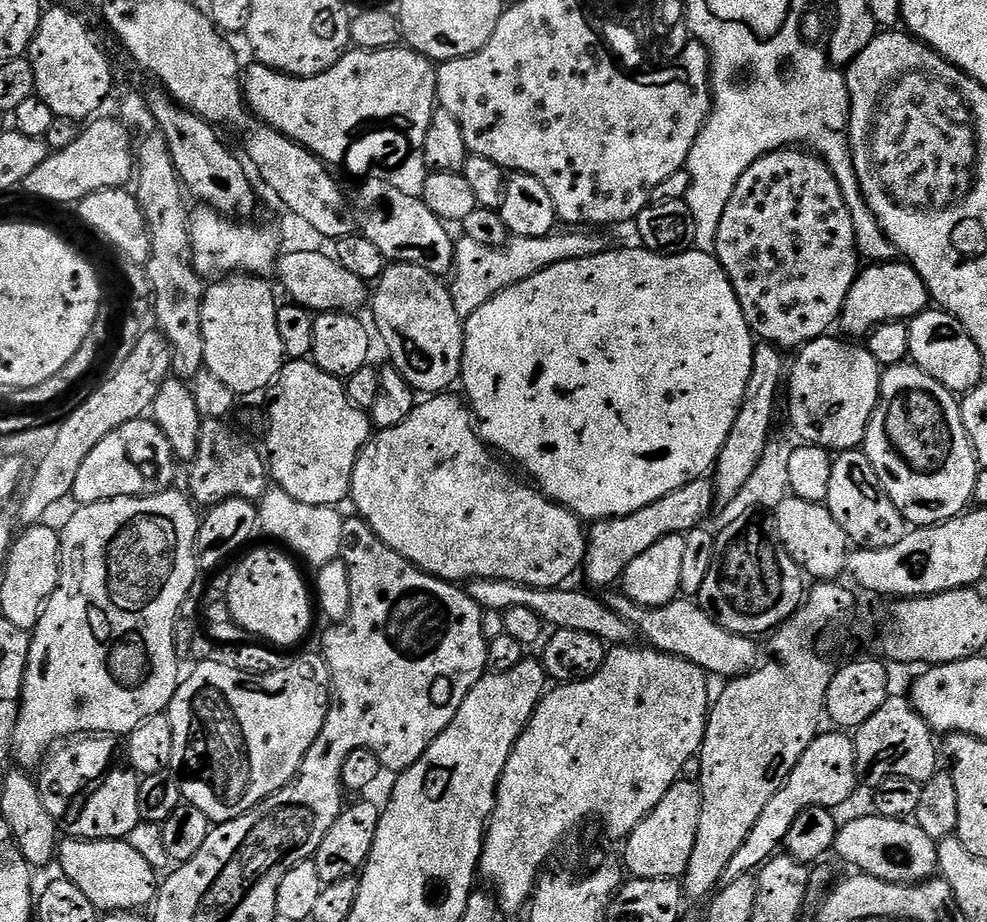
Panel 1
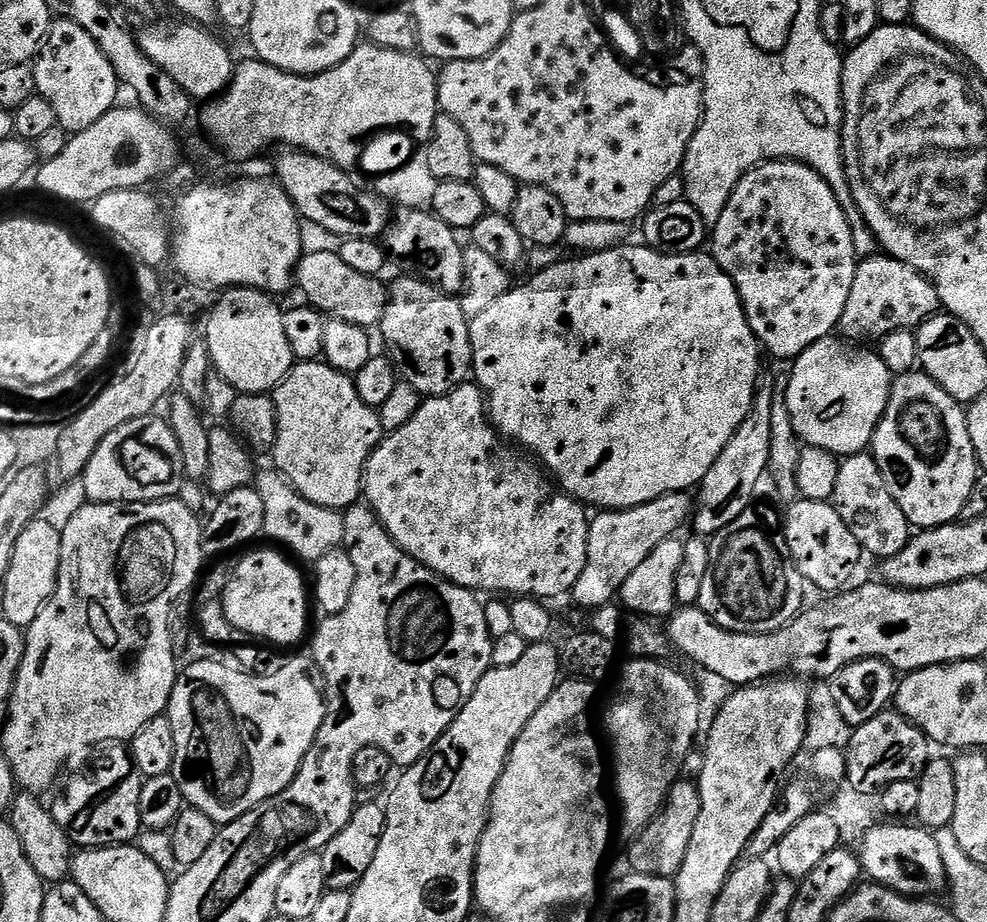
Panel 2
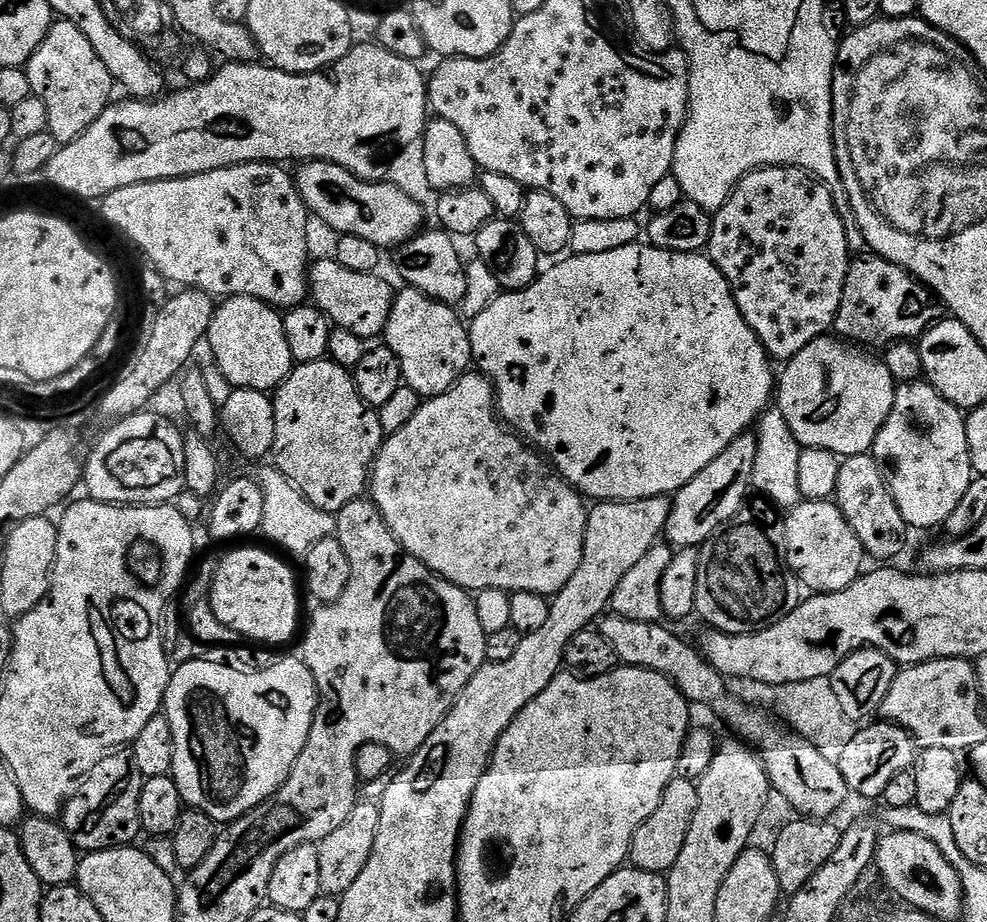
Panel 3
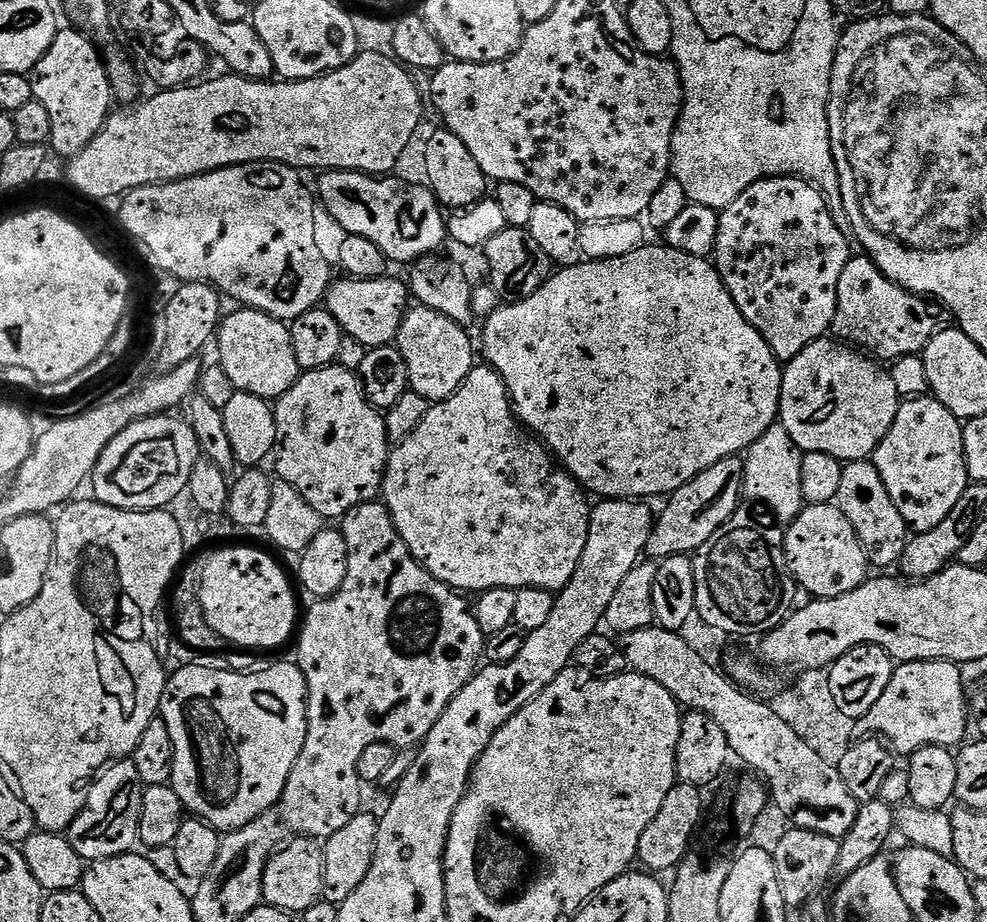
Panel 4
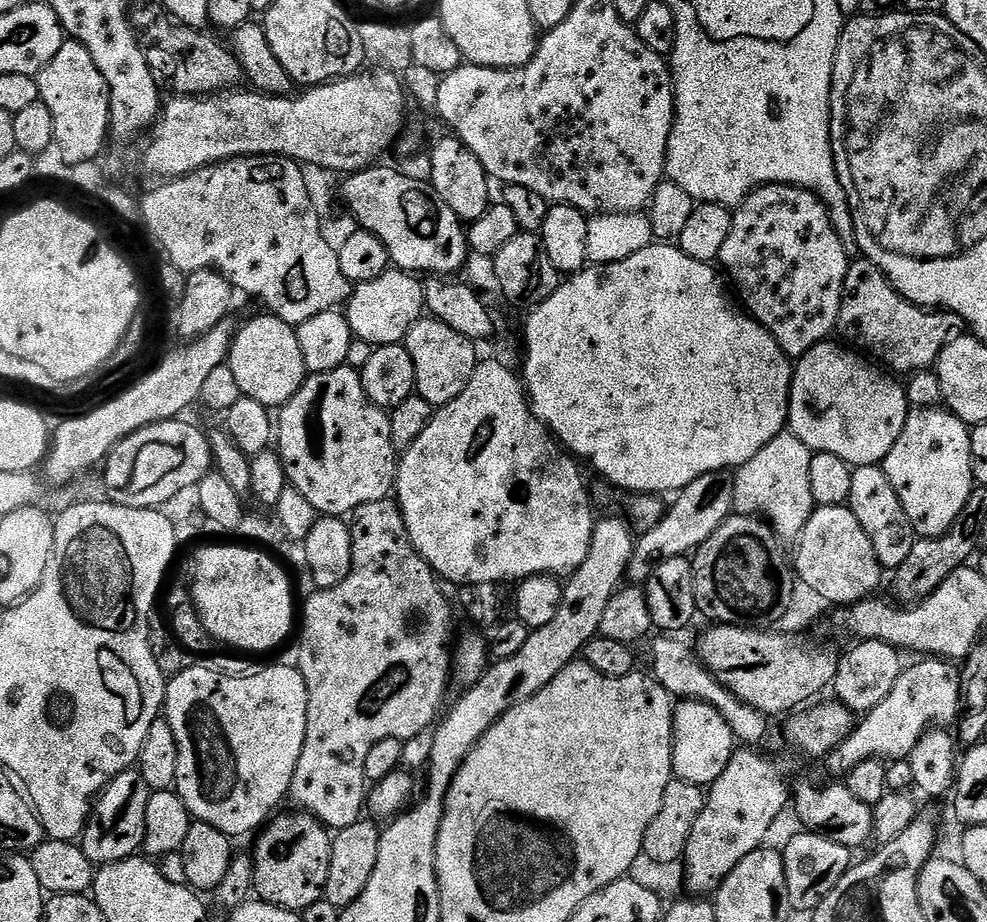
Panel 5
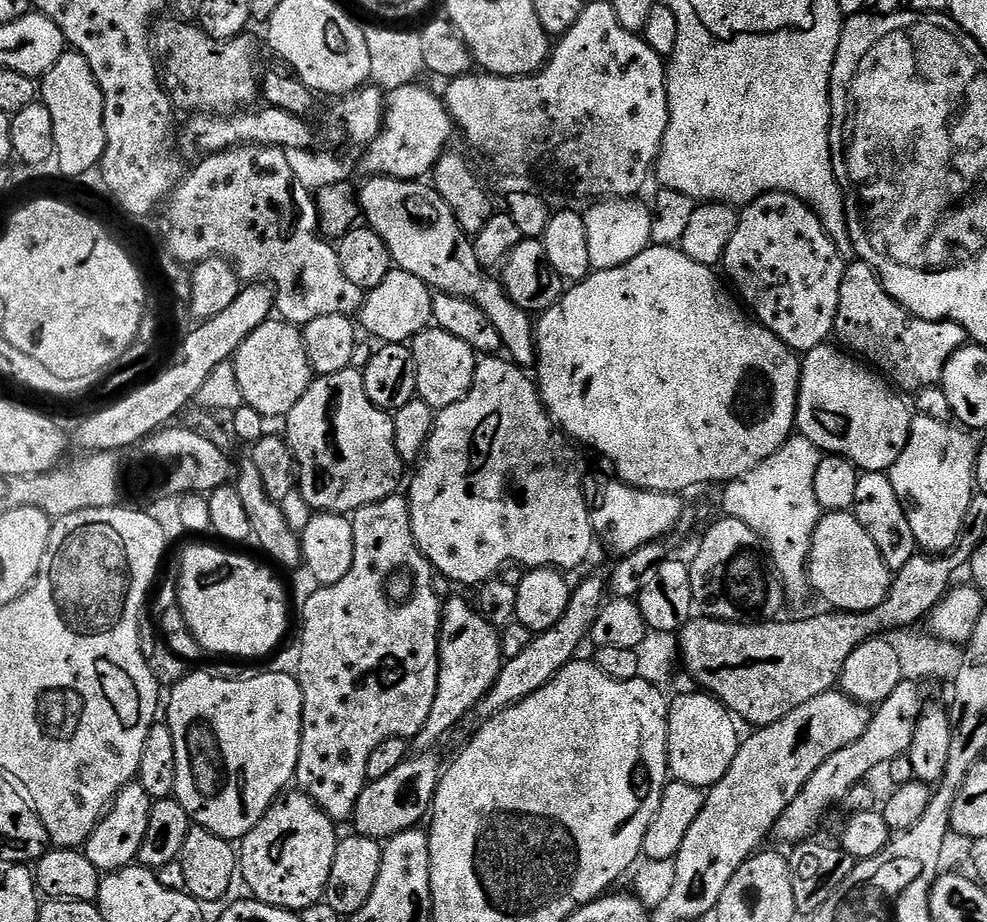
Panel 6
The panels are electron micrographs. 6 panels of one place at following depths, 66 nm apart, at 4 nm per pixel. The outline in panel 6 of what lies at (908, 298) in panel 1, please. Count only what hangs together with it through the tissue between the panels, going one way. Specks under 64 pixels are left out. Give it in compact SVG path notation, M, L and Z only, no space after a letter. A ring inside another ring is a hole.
M859 258L853 259L853 261L853 264L851 261L844 269L842 286L838 294L838 310L836 311L836 326L834 329L835 339L840 339L841 342L839 341L839 343L843 345L849 353L855 354L861 361L867 362L875 371L879 372L881 376L887 378L897 389L903 390L905 393L915 394L922 388L931 388L939 385L944 379L944 366L949 357L960 348L965 347L966 341L969 339L968 331L962 326L955 324L952 320L917 320L915 316L907 312L907 310L880 285L880 277L876 275L876 271L874 271L869 264L864 263L864 261Z

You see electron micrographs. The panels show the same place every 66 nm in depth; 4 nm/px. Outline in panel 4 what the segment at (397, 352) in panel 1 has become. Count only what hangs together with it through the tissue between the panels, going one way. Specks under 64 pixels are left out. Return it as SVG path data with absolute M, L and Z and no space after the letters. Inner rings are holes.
M413 307L405 312L400 332L394 344L402 358L406 358L408 382L411 391L422 394L430 402L450 398L466 382L474 366L472 340L467 336L465 325L455 324L446 314L438 314L429 308Z

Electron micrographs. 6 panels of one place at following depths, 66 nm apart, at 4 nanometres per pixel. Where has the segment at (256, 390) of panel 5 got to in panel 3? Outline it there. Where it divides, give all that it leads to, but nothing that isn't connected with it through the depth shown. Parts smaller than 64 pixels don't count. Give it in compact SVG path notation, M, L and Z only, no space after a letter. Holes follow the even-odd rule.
M227 297L212 317L206 344L212 347L215 367L220 369L233 388L253 388L271 393L288 379L294 367L290 342L286 342L283 315L258 298Z

